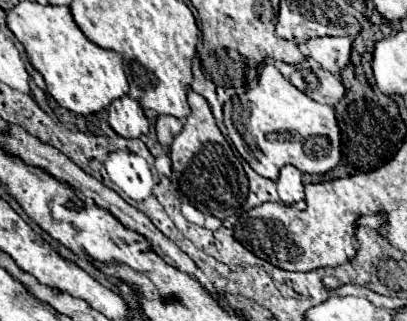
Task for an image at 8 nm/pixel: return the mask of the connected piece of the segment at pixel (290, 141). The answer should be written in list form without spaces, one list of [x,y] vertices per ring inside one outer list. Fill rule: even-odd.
[[[264,65],[258,77],[258,85],[248,93],[250,123],[248,131],[254,137],[258,149],[272,165],[272,171],[264,177],[276,179],[284,165],[294,165],[302,173],[326,173],[340,163],[342,139],[336,119],[336,111],[330,105],[322,105],[298,91],[274,65]]]

